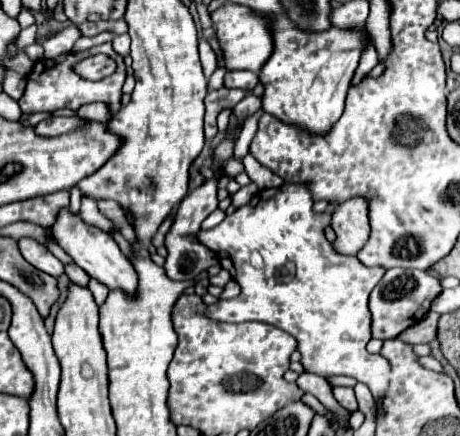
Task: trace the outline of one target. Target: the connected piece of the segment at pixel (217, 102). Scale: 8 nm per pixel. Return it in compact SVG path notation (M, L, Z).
M220 88L220 90L208 92L208 96L206 96L206 116L204 116L204 132L206 132L208 140L214 138L216 132L218 132L216 116L224 108L232 108L246 94L248 94L248 90L240 90L240 88Z

